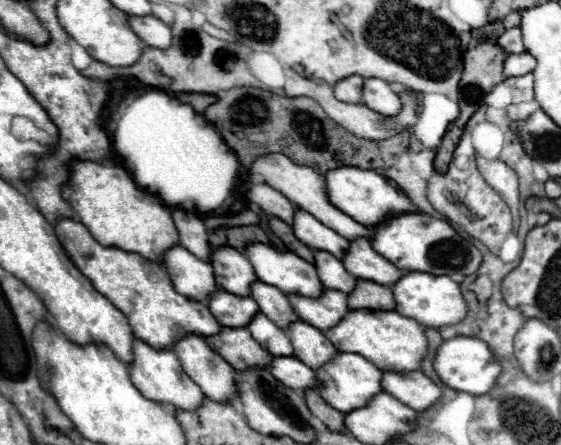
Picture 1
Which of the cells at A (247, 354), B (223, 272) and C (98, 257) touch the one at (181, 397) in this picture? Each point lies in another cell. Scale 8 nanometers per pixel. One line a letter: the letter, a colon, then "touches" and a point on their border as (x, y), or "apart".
A: apart
B: apart
C: touches (152, 347)

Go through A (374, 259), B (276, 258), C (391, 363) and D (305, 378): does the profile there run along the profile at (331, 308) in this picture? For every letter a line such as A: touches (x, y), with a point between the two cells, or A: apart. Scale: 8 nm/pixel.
A: apart
B: touches (307, 296)
C: touches (338, 322)
D: apart

